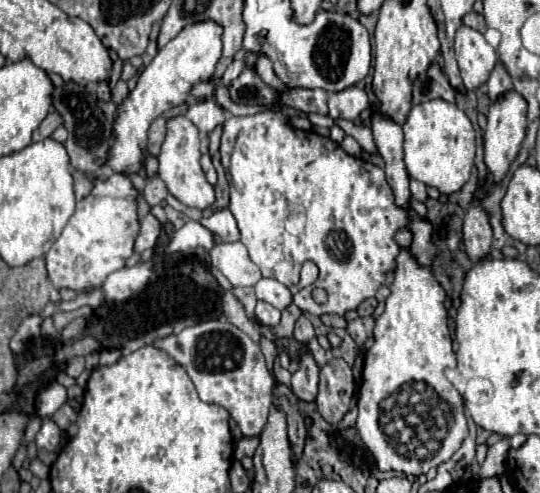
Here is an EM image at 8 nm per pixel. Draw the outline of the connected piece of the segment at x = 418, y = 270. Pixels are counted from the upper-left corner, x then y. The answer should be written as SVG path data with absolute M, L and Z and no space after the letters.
M409 246L399 250L395 280L391 284L391 294L385 302L385 312L375 324L375 342L365 356L363 364L363 384L359 388L359 416L357 432L365 446L375 456L377 468L381 472L401 472L405 476L421 476L431 468L447 462L453 452L459 450L467 434L467 418L463 414L463 398L453 388L445 376L445 368L457 364L455 352L451 348L451 336L447 328L447 310L443 306L445 292L429 272L421 266Z

